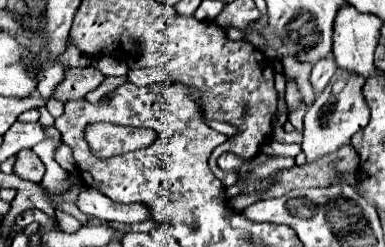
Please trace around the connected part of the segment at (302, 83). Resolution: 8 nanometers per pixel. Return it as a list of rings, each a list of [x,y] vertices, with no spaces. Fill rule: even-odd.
[[[286,56],[284,58],[284,74],[286,74],[286,82],[294,82],[298,92],[302,94],[302,102],[306,106],[310,106],[316,98],[316,92],[312,92],[312,86],[308,82],[308,76],[310,76],[310,70],[312,66],[310,64],[302,64],[298,62],[296,58],[292,56]]]

